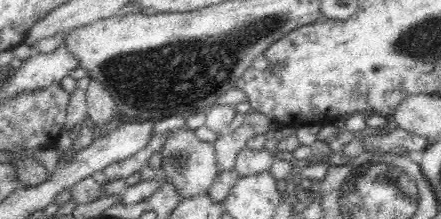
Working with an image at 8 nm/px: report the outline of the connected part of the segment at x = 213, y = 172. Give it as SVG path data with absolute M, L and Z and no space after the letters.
M177 127L169 130L169 136L165 138L163 146L159 148L158 157L161 158L158 176L163 186L165 183L173 185L173 189L179 195L179 202L183 199L207 195L216 176L220 174L216 163L214 145L211 141L201 141L194 130L187 127Z

